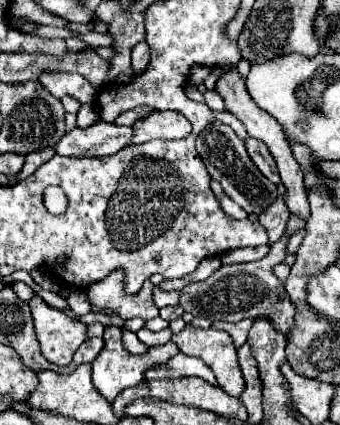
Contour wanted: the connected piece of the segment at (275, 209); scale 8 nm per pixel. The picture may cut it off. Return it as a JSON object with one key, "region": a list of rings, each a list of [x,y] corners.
{"region":[[[277,197],[275,203],[271,207],[267,207],[261,215],[259,215],[259,223],[267,229],[269,233],[269,245],[273,245],[281,233],[285,231],[285,225],[287,225],[287,219],[289,219],[289,209],[285,207],[285,201],[283,197]]]}

